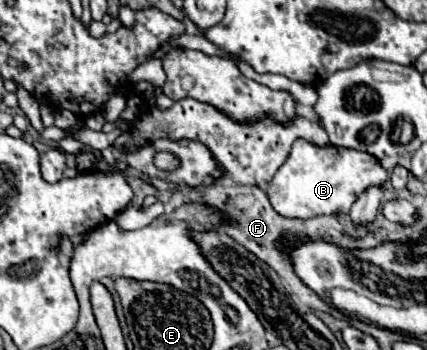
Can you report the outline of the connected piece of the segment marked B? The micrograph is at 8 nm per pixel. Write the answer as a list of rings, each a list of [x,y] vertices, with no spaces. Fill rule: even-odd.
[[[298,139],[292,145],[292,151],[286,163],[278,169],[272,179],[272,187],[268,189],[268,199],[276,213],[282,217],[310,219],[318,215],[338,215],[350,213],[352,203],[366,189],[378,185],[384,187],[388,173],[380,165],[380,161],[364,151],[344,149],[344,147],[316,147],[304,139]]]

